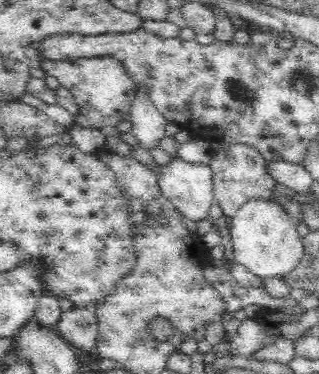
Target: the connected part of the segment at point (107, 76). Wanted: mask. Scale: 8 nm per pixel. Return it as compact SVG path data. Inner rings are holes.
M104 55L104 57L78 57L64 61L44 60L39 62L39 67L48 75L56 77L60 86L72 92L78 104L74 124L100 129L106 125L117 126L120 122L129 121L130 107L136 97L137 85L119 59Z

